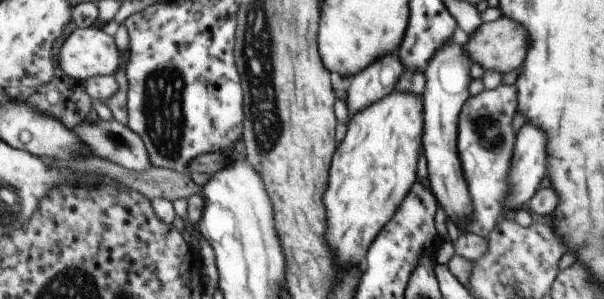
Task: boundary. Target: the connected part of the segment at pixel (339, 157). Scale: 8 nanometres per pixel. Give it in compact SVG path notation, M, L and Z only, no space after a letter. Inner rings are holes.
M391 92L351 116L347 134L332 157L331 178L324 198L327 242L343 266L351 266L351 262L357 264L365 258L367 246L395 215L418 180L415 174L421 154L421 134L423 106L417 94Z

